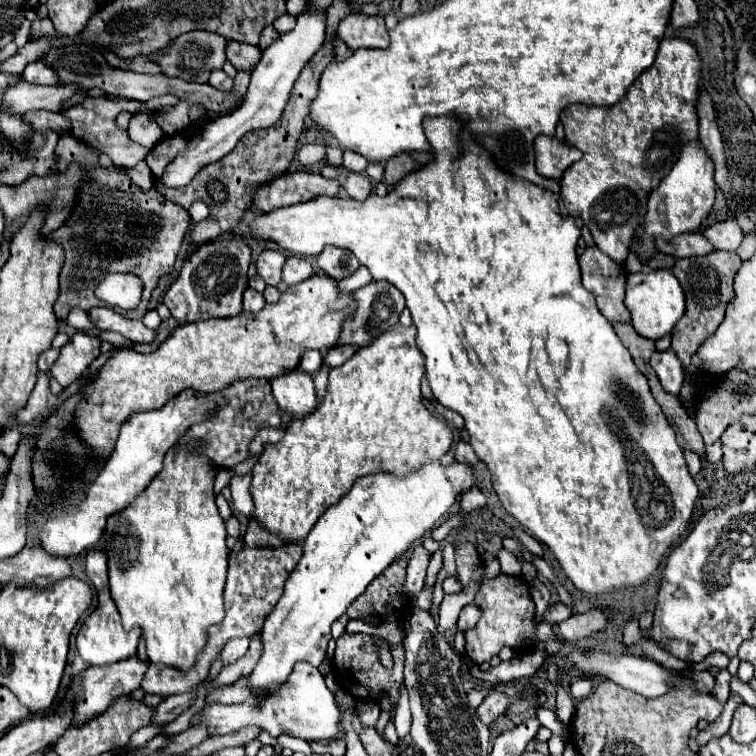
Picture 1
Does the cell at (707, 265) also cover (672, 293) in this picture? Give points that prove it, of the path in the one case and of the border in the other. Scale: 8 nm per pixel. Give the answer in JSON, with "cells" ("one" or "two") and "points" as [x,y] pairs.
{"cells":"two","points":[[670,335],[677,322],[685,315],[686,310],[686,296],[683,287],[675,274],[673,274],[672,269]]}

